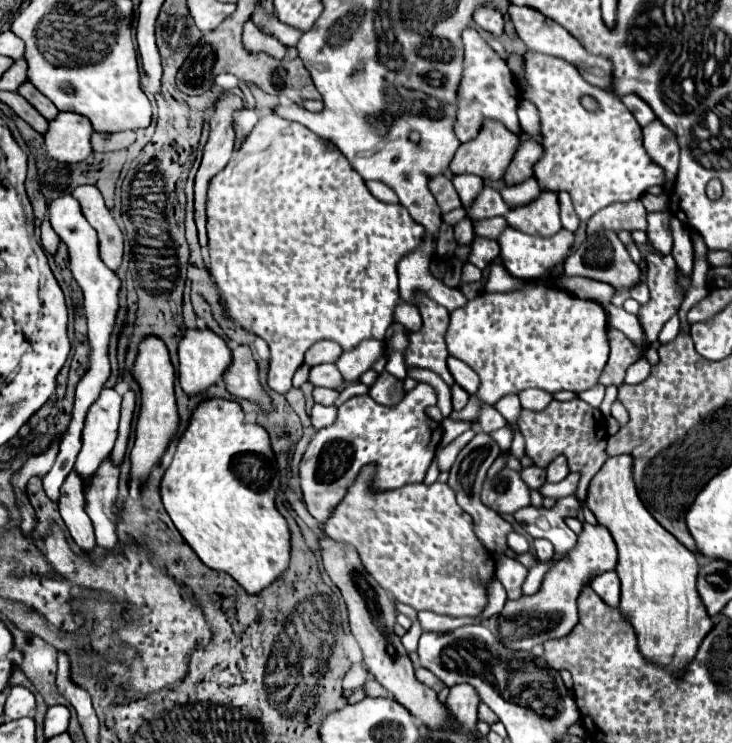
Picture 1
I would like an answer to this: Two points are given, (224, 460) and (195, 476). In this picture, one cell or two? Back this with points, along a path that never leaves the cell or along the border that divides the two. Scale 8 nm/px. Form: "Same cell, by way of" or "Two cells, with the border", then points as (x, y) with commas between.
Same cell, by way of (198, 476)

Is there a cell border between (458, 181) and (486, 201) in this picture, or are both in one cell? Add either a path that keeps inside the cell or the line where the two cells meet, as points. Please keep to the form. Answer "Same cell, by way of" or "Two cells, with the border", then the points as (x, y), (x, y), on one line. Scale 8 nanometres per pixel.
Two cells, with the border (467, 209), (469, 209), (475, 203), (477, 196), (483, 191), (483, 188), (486, 186)

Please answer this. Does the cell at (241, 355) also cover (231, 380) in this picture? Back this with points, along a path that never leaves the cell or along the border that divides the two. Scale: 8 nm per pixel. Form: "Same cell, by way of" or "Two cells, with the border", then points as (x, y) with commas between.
Same cell, by way of (236, 368)

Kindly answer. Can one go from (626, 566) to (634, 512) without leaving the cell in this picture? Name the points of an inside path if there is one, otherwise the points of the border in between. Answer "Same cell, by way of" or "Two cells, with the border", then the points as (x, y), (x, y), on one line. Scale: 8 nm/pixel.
Same cell, by way of (623, 557), (616, 530)

